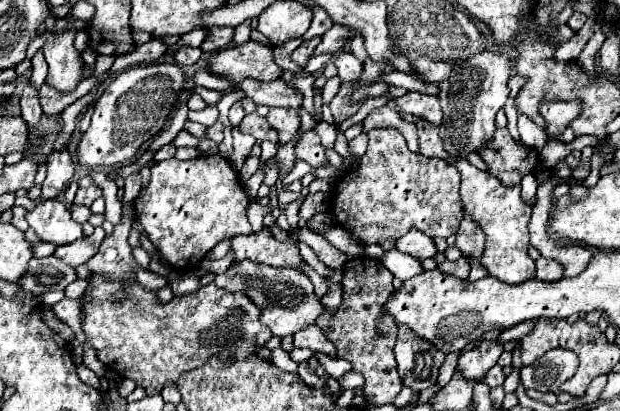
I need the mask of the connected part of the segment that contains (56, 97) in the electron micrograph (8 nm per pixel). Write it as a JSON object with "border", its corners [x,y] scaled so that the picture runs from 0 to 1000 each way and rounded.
{"border":[[[166,178],[166,182],[160,182],[160,187],[140,187],[137,192],[137,207],[127,207],[121,221],[115,221],[115,226],[102,226],[102,221],[92,221],[92,217],[85,217],[85,212],[79,212],[79,207],[69,207],[66,217],[63,217],[63,246],[66,246],[66,260],[69,260],[69,275],[73,280],[92,280],[92,275],[98,275],[108,255],[115,255],[115,251],[121,251],[127,236],[134,236],[153,202],[160,202],[160,197],[166,197],[166,192],[173,192],[176,187],[176,178]]]}

